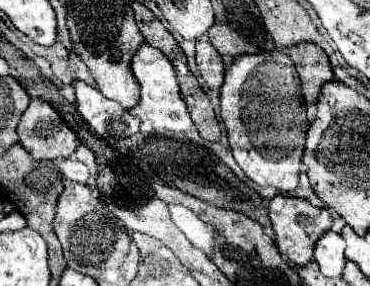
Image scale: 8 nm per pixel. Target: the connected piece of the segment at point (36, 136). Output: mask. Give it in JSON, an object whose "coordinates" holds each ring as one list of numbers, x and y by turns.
{"coordinates":[[32,99,16,131,20,137,20,145,36,161,70,157,78,147,78,139,72,129,60,119,52,105,42,99]]}

